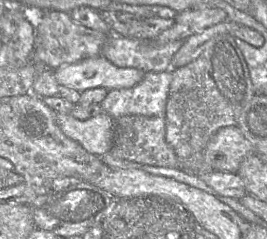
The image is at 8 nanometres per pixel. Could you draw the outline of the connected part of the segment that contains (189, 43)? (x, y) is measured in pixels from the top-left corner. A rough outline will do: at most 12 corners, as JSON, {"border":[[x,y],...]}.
{"border":[[225,20],[188,37],[169,70],[199,57],[208,41],[241,25]]}

